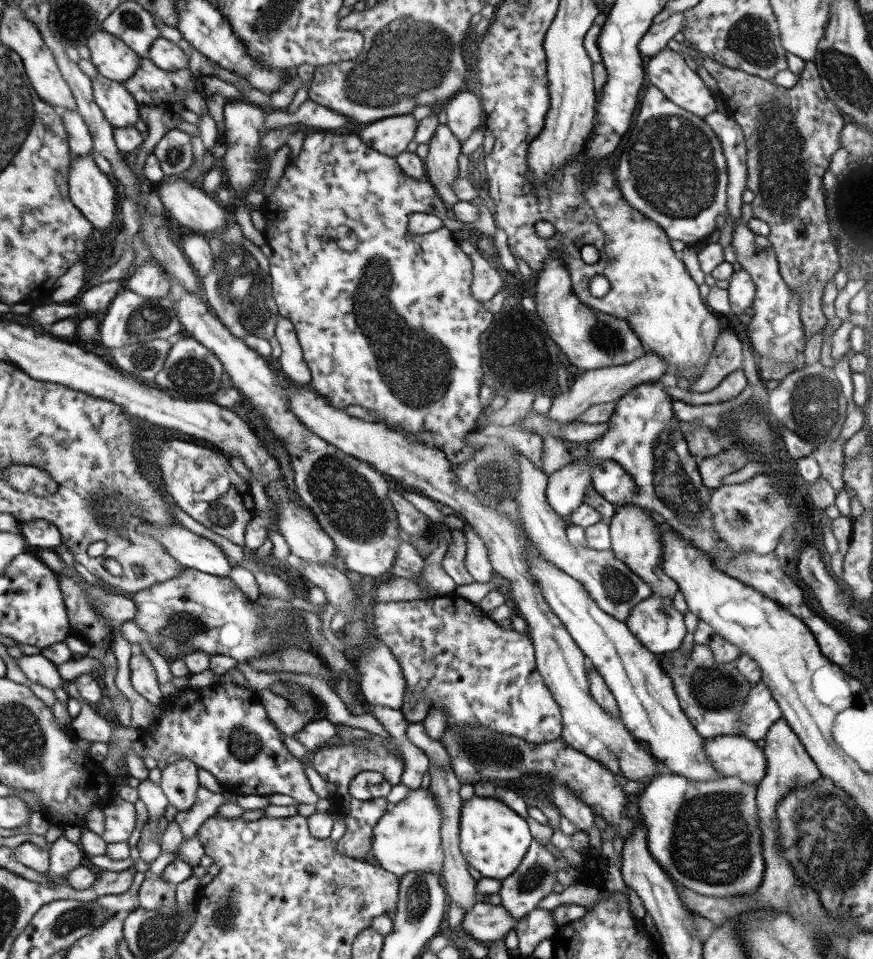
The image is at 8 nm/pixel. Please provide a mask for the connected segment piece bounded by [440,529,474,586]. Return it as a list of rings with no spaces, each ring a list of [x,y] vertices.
[[[450,529],[450,538],[441,560],[442,570],[453,579],[456,586],[468,585],[474,582],[473,578],[465,571],[464,557],[465,557],[465,537],[460,529]]]

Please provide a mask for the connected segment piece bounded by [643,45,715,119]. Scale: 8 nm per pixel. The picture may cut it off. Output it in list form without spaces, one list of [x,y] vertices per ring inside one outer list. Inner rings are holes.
[[[668,45],[647,60],[647,64],[643,66],[644,76],[647,76],[647,81],[651,82],[651,85],[665,96],[665,99],[670,100],[682,110],[703,119],[707,114],[715,111],[715,96],[685,61],[681,53],[673,51]]]

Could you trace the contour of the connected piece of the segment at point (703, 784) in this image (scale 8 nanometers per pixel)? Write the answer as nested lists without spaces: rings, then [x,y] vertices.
[[[673,773],[653,776],[641,794],[635,797],[639,820],[646,830],[649,855],[672,881],[701,896],[735,896],[754,892],[761,884],[764,868],[761,833],[755,811],[755,790],[757,786],[747,784],[711,786],[711,779],[697,781]]]

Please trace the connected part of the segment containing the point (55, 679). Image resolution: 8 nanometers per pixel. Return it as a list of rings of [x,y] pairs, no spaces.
[[[22,654],[14,659],[23,676],[39,686],[45,686],[49,690],[65,686],[65,681],[59,676],[56,666],[41,654]]]

